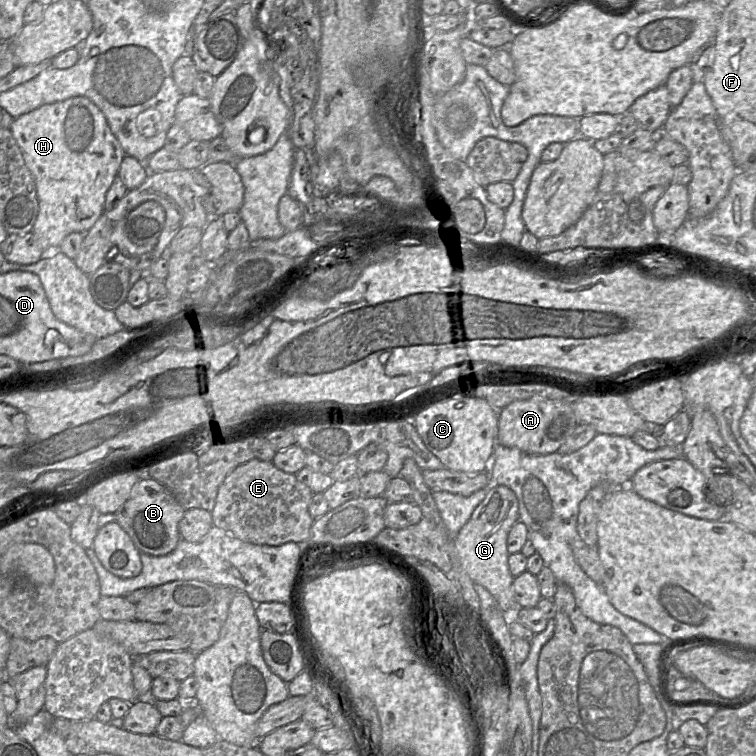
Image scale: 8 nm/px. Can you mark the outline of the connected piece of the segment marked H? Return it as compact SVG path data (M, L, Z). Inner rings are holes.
M84 96L42 105L14 119L9 130L36 183L39 212L31 232L44 252L52 252L68 234L86 233L105 212L107 191L118 174L125 153L102 111Z

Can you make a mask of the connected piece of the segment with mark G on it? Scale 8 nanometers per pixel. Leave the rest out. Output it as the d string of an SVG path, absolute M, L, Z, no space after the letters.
M492 483L485 488L489 489L487 495L461 528L453 544L463 569L472 581L489 591L501 611L512 614L516 602L513 596L514 577L508 566L507 537L512 526L519 520L518 499L507 486Z

